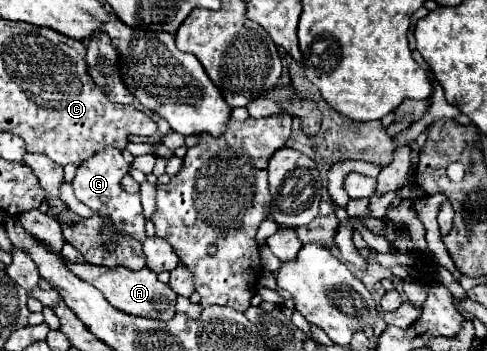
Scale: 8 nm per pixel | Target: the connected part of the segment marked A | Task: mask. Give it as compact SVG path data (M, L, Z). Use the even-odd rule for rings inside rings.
M65 257L63 261L65 265L69 265L71 273L81 277L81 281L87 281L93 287L97 287L105 295L105 299L119 311L149 319L161 319L161 321L169 321L175 315L175 297L177 297L175 291L169 285L157 281L157 275L147 267L139 271L131 271L127 267L97 267L89 263L71 263Z

